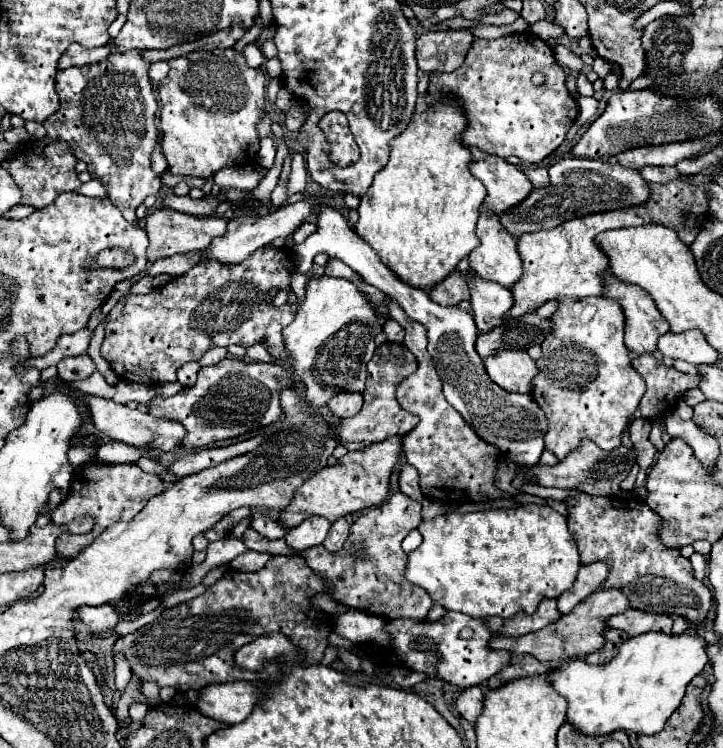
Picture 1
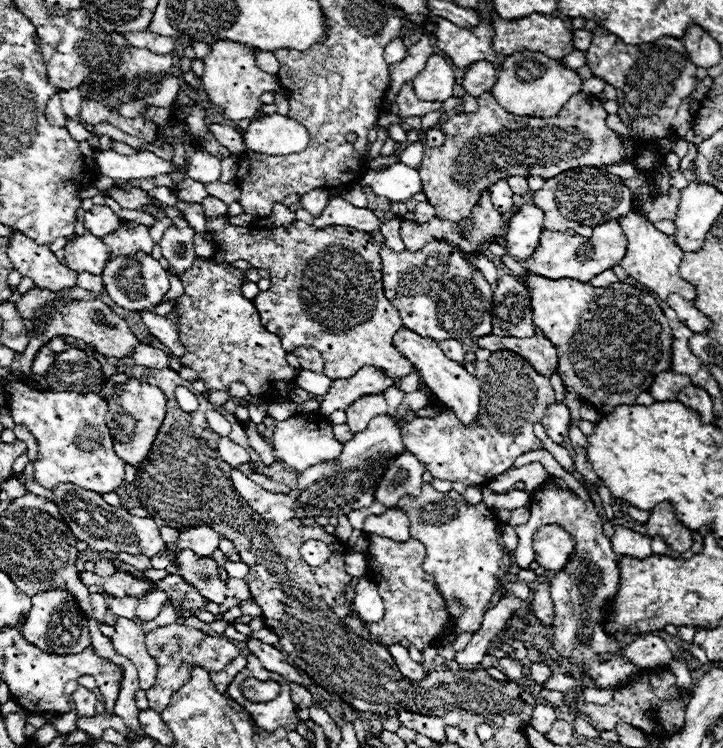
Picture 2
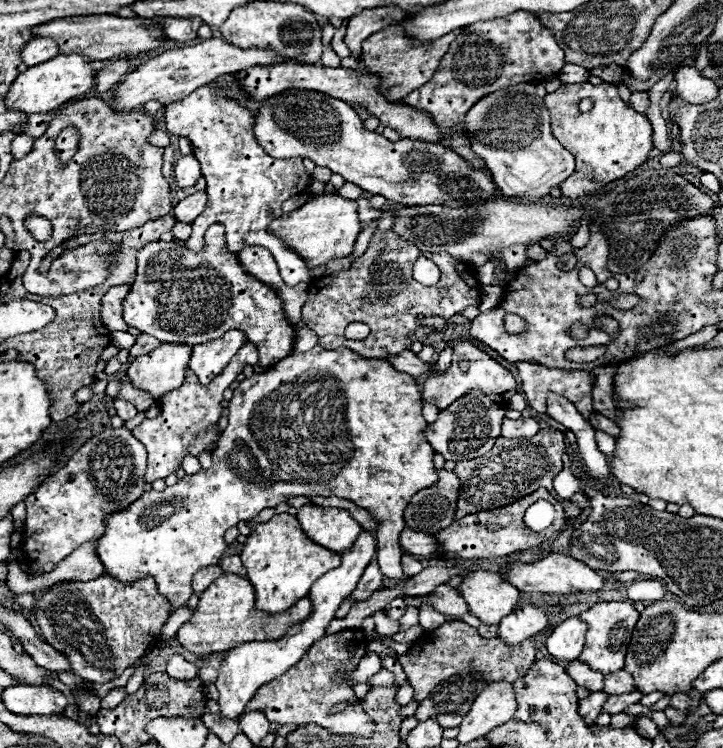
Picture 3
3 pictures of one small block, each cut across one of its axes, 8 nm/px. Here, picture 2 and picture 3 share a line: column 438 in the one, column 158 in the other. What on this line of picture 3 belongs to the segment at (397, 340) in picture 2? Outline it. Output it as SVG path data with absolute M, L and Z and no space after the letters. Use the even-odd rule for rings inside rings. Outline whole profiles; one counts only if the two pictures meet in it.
M162 344L152 354L138 356L128 368L132 386L148 392L154 400L160 400L170 390L182 386L190 350L192 348L184 344Z

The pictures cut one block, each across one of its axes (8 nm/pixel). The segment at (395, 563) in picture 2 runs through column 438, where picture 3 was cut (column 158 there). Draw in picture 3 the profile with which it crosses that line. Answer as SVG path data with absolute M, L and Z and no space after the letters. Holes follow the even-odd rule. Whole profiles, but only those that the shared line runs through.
M100 576L90 582L68 582L46 590L44 594L34 594L38 604L38 626L42 630L44 640L68 656L70 668L76 676L88 682L110 682L118 678L128 666L136 664L136 660L158 644L160 628L170 616L168 602L156 590L154 578L144 578L138 582L118 582L110 576Z

